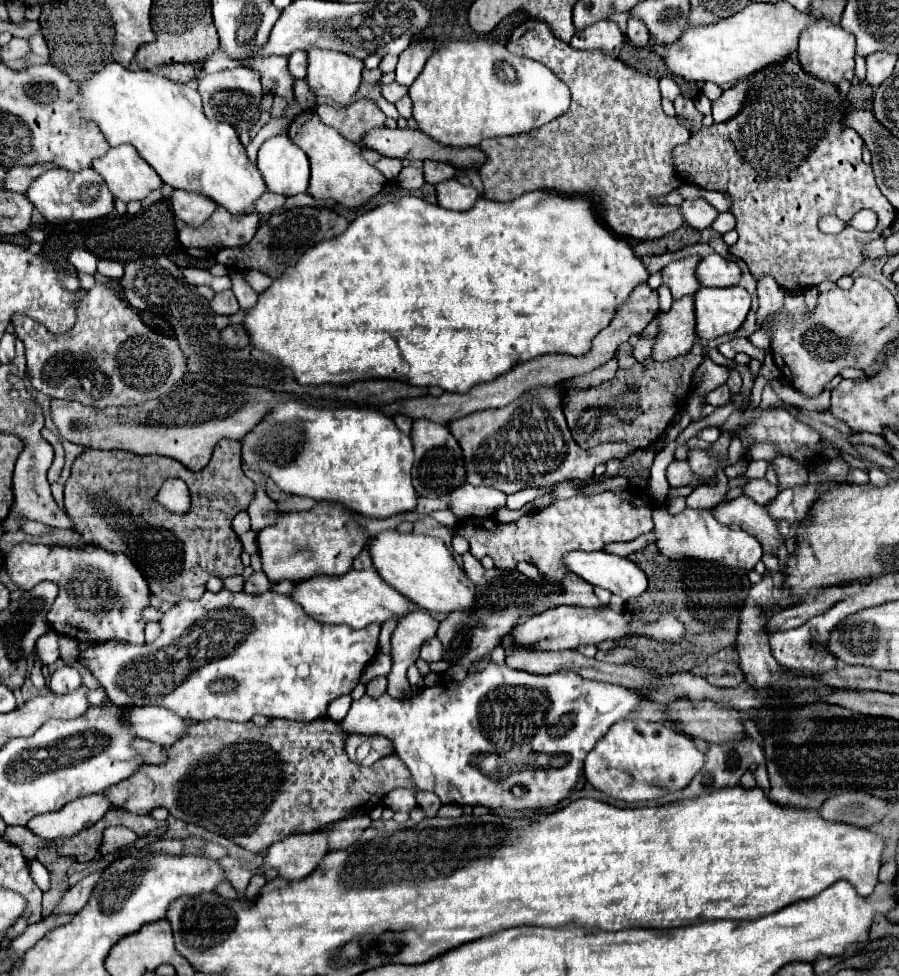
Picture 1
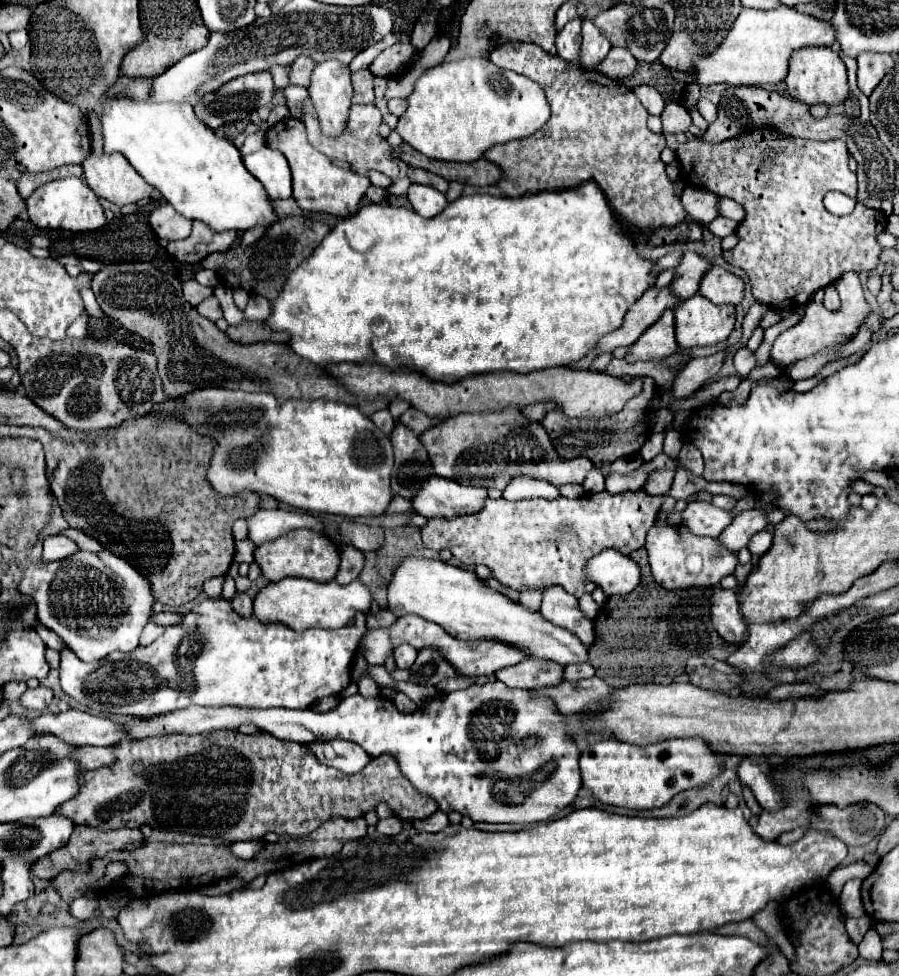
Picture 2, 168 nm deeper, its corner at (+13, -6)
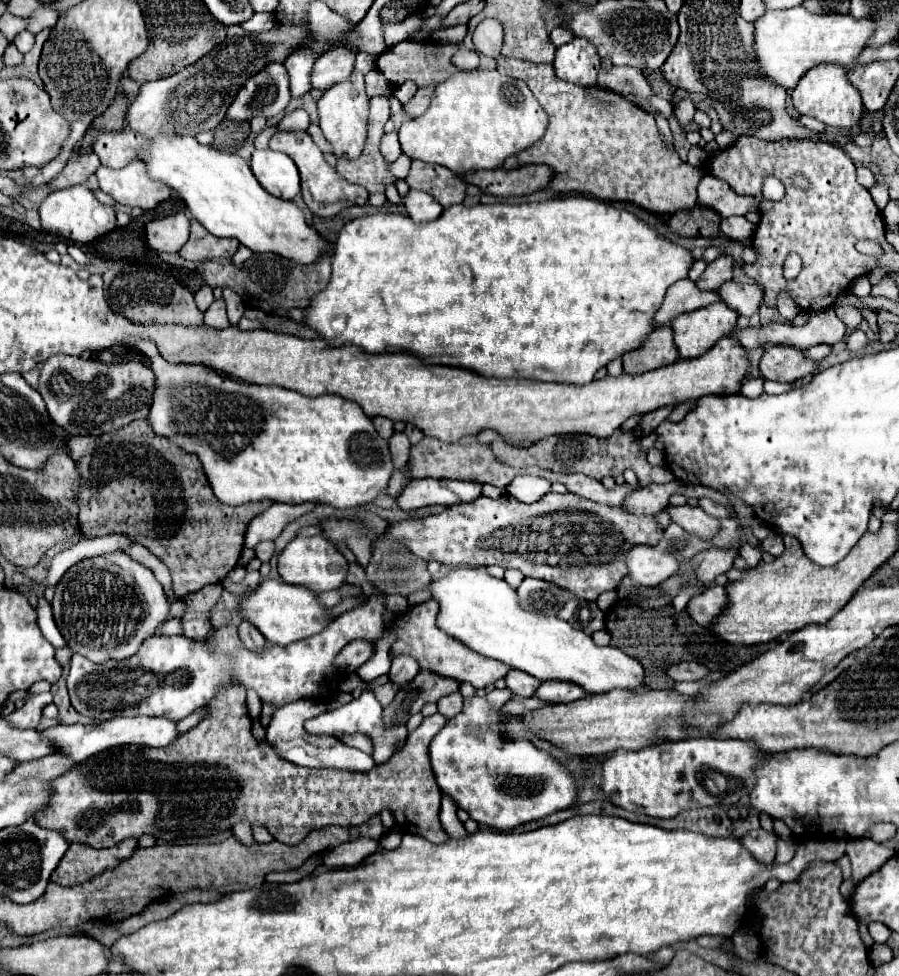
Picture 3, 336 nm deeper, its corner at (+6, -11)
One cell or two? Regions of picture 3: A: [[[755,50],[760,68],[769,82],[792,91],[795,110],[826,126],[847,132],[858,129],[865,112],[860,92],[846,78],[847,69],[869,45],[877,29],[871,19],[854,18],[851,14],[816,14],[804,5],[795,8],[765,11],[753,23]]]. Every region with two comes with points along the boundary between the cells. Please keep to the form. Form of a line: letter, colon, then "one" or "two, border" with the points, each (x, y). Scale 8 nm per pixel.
A: two, border (846, 69), (836, 63), (820, 63), (811, 68), (797, 82), (793, 89)

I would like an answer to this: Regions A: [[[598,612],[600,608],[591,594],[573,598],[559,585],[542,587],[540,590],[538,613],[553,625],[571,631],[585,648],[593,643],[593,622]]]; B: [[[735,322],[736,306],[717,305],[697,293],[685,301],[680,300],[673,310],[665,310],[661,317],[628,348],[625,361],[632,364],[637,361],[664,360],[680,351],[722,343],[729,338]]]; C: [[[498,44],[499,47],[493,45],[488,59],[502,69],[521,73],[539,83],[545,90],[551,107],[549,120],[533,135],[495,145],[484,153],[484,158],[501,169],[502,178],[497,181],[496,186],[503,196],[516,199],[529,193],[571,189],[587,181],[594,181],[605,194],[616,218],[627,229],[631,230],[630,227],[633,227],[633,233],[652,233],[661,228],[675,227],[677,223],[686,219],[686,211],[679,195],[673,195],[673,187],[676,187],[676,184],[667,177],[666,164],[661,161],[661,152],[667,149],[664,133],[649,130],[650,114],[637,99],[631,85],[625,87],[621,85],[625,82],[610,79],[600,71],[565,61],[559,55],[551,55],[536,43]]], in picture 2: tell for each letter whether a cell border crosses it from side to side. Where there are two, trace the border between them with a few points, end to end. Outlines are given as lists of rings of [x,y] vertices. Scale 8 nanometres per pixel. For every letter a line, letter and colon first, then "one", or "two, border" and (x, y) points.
A: two, border (578, 598), (578, 609), (592, 622)
B: two, border (672, 310), (676, 342), (681, 350)
C: one

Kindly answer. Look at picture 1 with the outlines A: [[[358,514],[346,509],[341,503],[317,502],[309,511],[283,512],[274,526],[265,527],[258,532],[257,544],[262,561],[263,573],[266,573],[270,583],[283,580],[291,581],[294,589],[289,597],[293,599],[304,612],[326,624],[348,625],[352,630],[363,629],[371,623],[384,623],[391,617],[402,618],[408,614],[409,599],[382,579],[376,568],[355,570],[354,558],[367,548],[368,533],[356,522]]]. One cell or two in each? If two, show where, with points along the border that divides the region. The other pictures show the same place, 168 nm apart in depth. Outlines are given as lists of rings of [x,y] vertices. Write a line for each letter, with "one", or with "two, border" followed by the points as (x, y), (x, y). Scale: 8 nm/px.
A: two, border (353, 568), (338, 575), (317, 574), (298, 580), (294, 584)

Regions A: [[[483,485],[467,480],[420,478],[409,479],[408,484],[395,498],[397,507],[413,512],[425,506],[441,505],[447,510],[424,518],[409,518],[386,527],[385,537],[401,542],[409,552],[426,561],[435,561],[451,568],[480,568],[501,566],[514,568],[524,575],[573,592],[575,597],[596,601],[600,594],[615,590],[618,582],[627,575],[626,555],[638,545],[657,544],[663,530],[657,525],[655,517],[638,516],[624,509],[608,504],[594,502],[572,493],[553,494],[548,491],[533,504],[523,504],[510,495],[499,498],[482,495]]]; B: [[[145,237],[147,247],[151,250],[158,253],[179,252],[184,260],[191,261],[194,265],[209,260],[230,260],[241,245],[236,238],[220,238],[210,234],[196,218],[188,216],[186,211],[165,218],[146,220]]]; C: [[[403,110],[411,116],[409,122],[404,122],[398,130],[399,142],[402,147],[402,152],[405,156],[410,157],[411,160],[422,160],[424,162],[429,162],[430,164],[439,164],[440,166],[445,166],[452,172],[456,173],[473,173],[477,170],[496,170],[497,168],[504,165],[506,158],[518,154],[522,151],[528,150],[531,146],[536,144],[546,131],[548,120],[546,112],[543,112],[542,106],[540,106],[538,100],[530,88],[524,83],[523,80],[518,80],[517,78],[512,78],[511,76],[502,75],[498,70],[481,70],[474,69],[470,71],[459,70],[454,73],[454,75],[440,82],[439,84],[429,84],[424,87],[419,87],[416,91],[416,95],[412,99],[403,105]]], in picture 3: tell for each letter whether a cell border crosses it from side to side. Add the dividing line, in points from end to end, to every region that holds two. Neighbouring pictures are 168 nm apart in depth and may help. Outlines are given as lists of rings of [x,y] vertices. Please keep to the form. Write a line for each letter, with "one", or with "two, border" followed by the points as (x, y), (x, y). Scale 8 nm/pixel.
A: two, border (481, 495), (472, 501), (447, 507)
B: two, border (190, 217), (188, 219), (188, 238), (179, 251)
C: two, border (435, 85), (429, 105), (420, 115), (412, 119)

